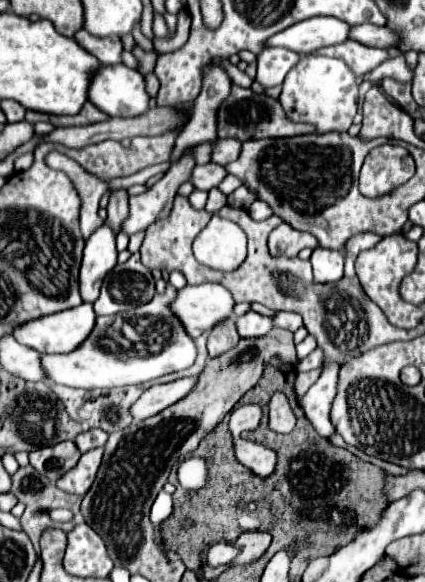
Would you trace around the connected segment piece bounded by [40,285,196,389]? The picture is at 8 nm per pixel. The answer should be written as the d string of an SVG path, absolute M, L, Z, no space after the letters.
M166 285L164 295L156 295L150 303L132 309L126 321L124 313L96 317L94 331L88 335L82 347L76 347L66 355L40 357L42 369L46 369L46 379L50 383L76 389L112 389L146 383L168 373L188 369L196 359L196 347L168 307L174 295L176 289Z

